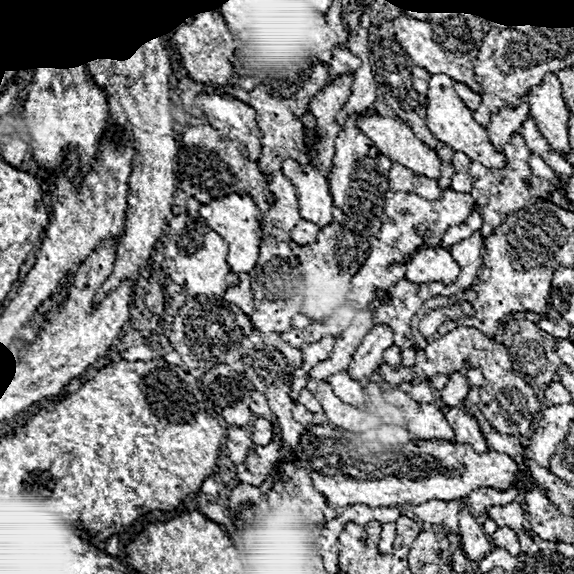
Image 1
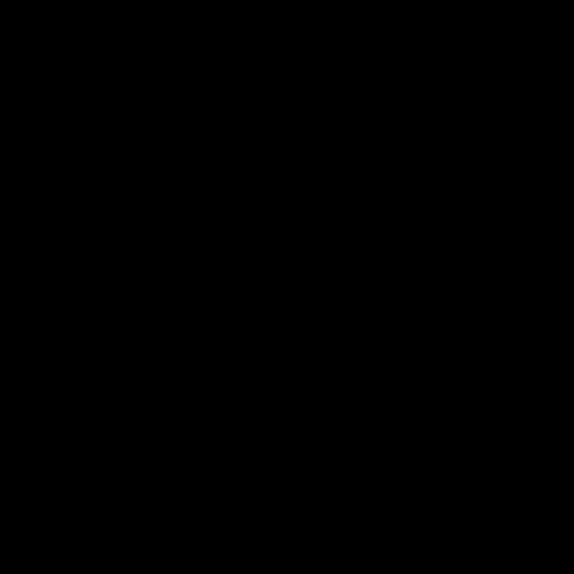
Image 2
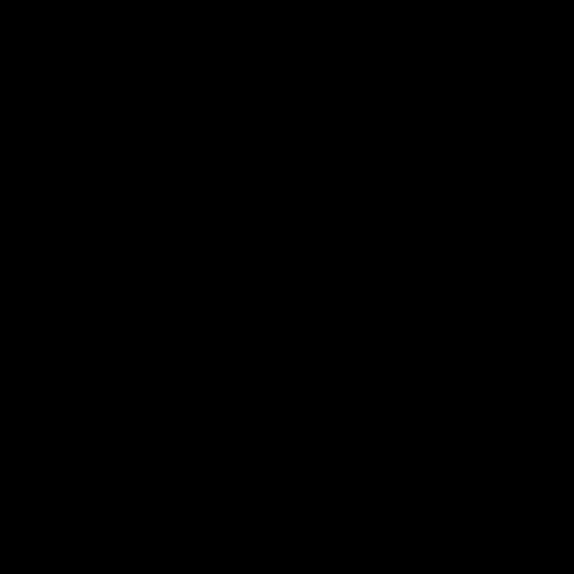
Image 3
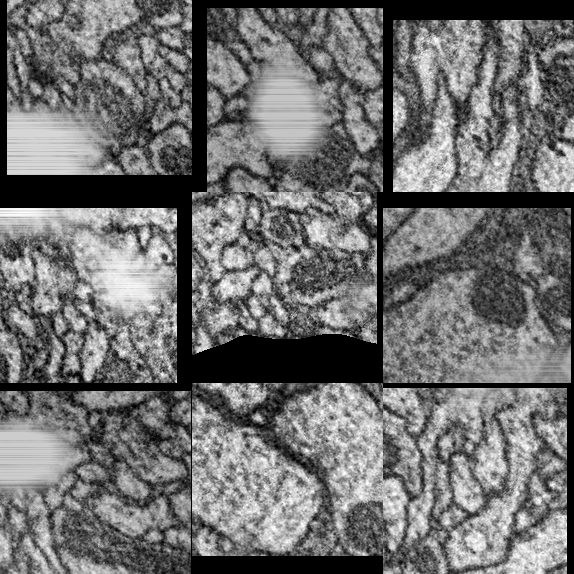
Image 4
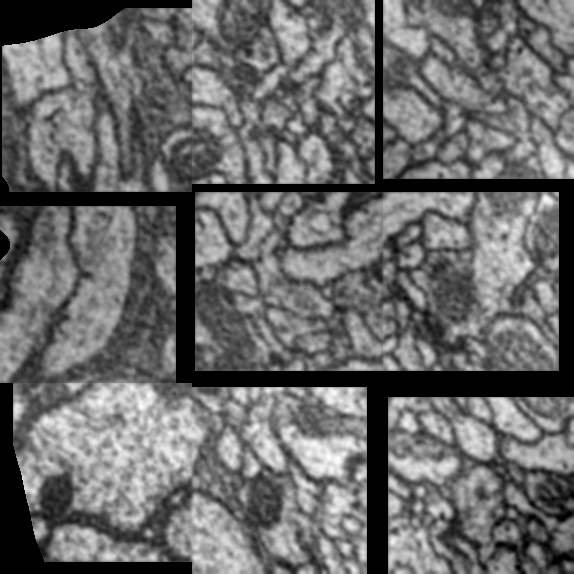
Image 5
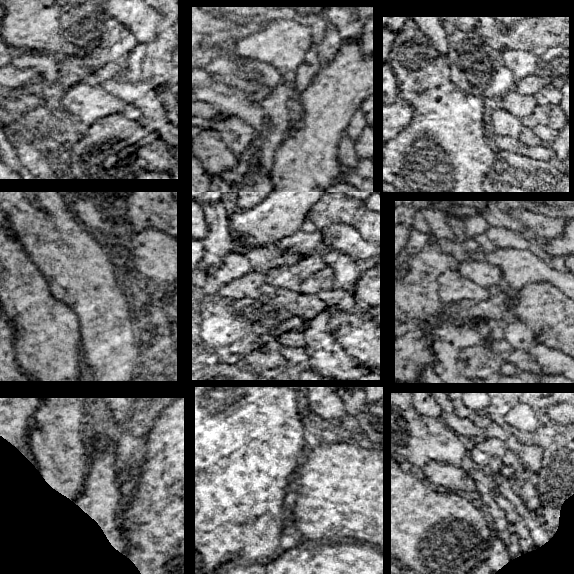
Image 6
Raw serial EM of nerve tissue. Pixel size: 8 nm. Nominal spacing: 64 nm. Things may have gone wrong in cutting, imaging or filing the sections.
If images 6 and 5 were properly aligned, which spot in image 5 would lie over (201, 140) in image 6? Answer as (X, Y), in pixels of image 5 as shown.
(287, 161)

